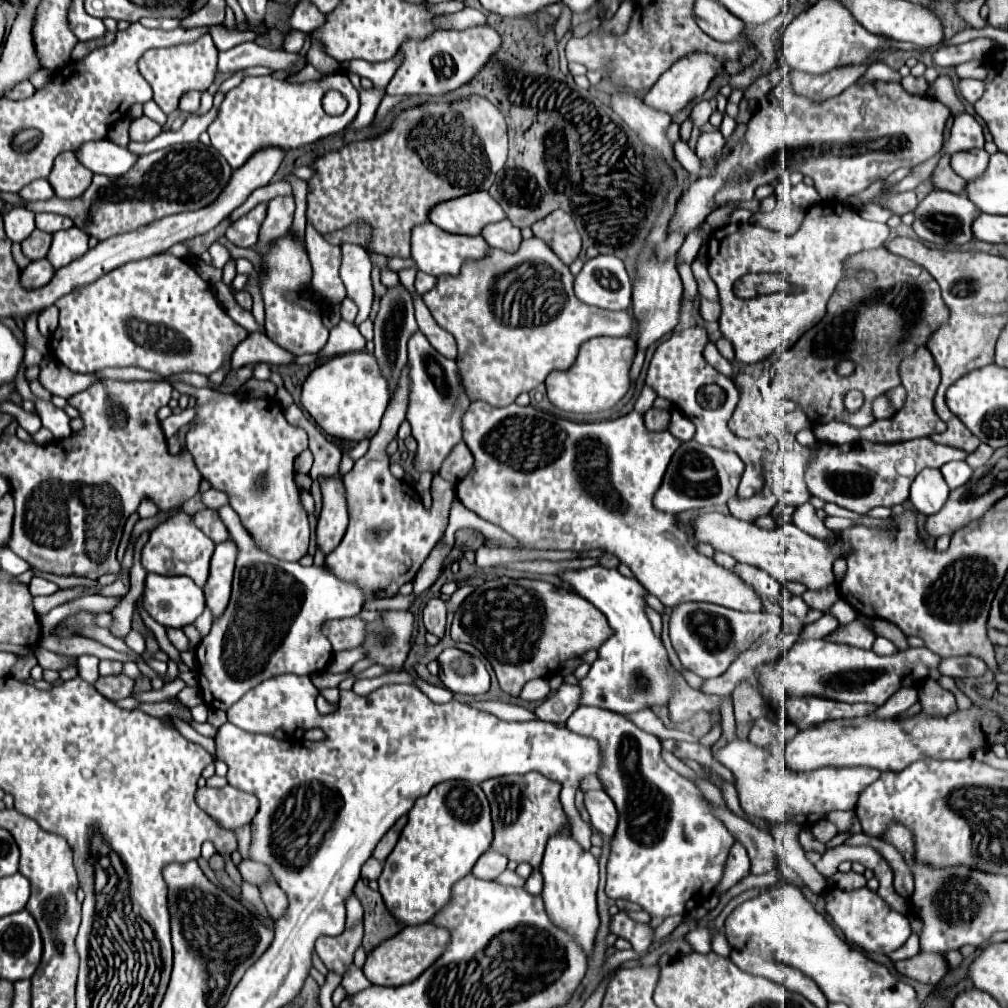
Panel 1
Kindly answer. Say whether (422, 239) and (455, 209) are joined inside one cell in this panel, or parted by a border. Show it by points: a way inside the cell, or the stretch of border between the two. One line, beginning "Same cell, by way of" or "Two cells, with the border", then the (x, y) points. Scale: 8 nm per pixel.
Two cells, with the border (430, 222), (434, 223), (437, 227), (440, 227), (441, 229), (443, 229), (443, 231), (446, 231), (447, 233), (464, 236), (482, 236)

